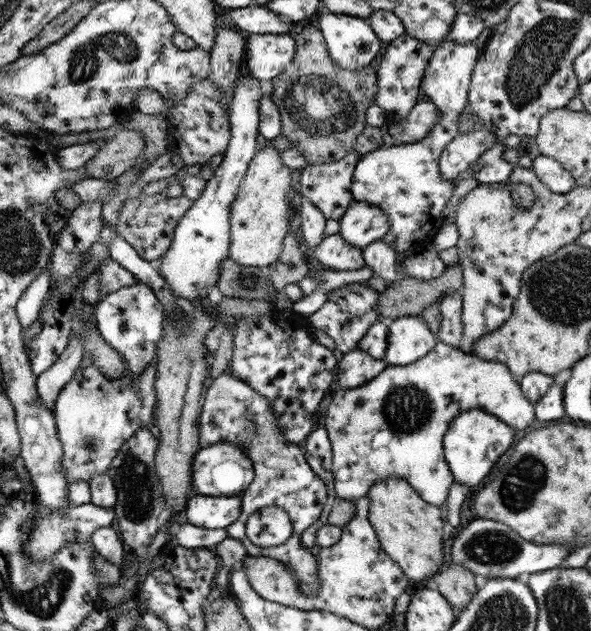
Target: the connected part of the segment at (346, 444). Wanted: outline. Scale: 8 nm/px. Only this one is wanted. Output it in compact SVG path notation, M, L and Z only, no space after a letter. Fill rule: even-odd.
M437 341L434 349L428 352L422 359L411 363L410 365L390 365L387 366L382 373L379 373L374 379L368 381L360 387L355 387L352 389L345 389L338 387L332 399L330 399L330 404L326 407L326 419L324 419L324 428L328 432L329 439L331 441L331 451L332 451L332 475L334 475L335 481L335 494L338 498L345 500L357 501L361 497L366 496L366 493L370 491L372 483L376 483L378 479L388 479L388 477L398 477L398 479L406 479L410 484L410 487L418 493L418 495L426 501L426 503L440 506L446 503L446 498L448 498L448 490L452 482L454 482L454 476L451 472L451 468L446 461L443 452L443 439L444 434L448 431L448 426L459 415L461 411L470 410L474 408L480 408L480 410L486 410L493 415L496 415L504 424L514 428L514 429L526 429L526 427L532 425L536 421L536 413L534 412L535 404L532 404L520 387L518 379L516 379L512 372L503 363L498 363L495 361L488 361L485 359L480 359L478 356L464 351L460 351L457 347L452 347L446 345L442 341Z

